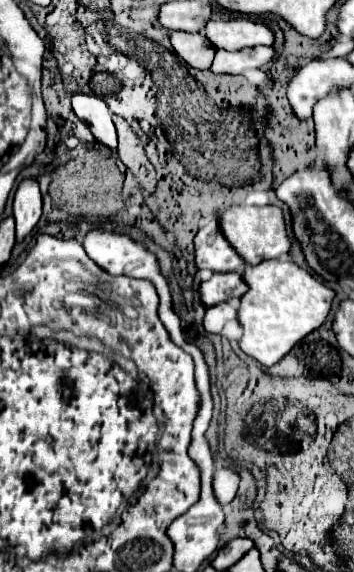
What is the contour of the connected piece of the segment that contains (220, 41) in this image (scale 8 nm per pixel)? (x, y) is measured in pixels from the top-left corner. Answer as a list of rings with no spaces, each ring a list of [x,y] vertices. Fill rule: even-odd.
[[[230,19],[230,21],[208,21],[204,35],[218,49],[240,51],[244,47],[272,45],[274,33],[266,23],[256,23],[250,19]]]

